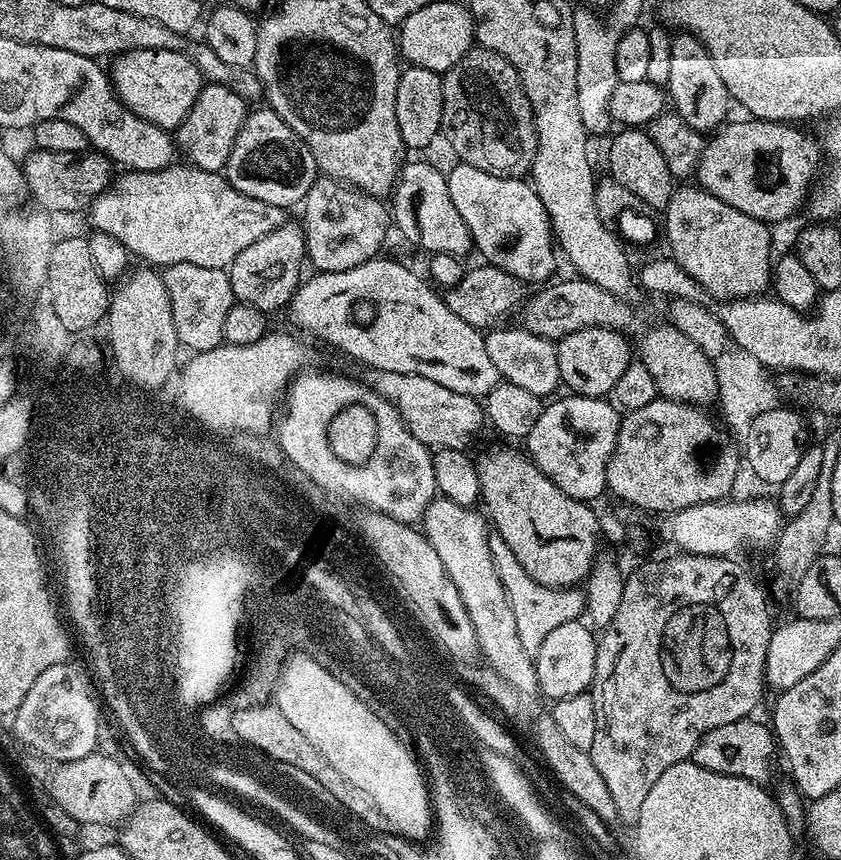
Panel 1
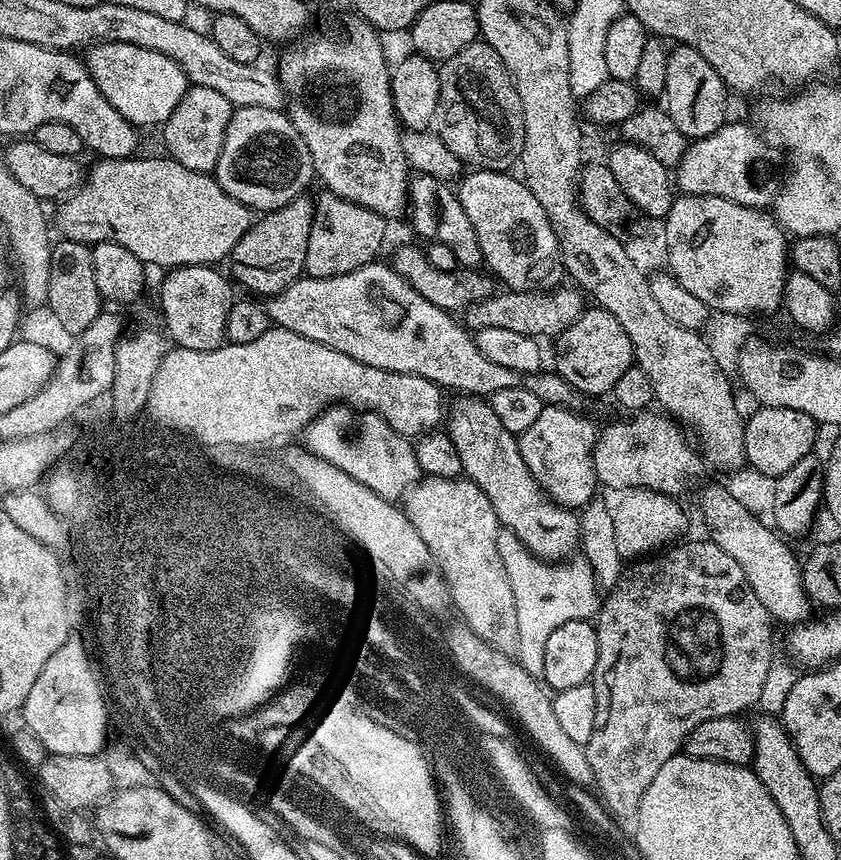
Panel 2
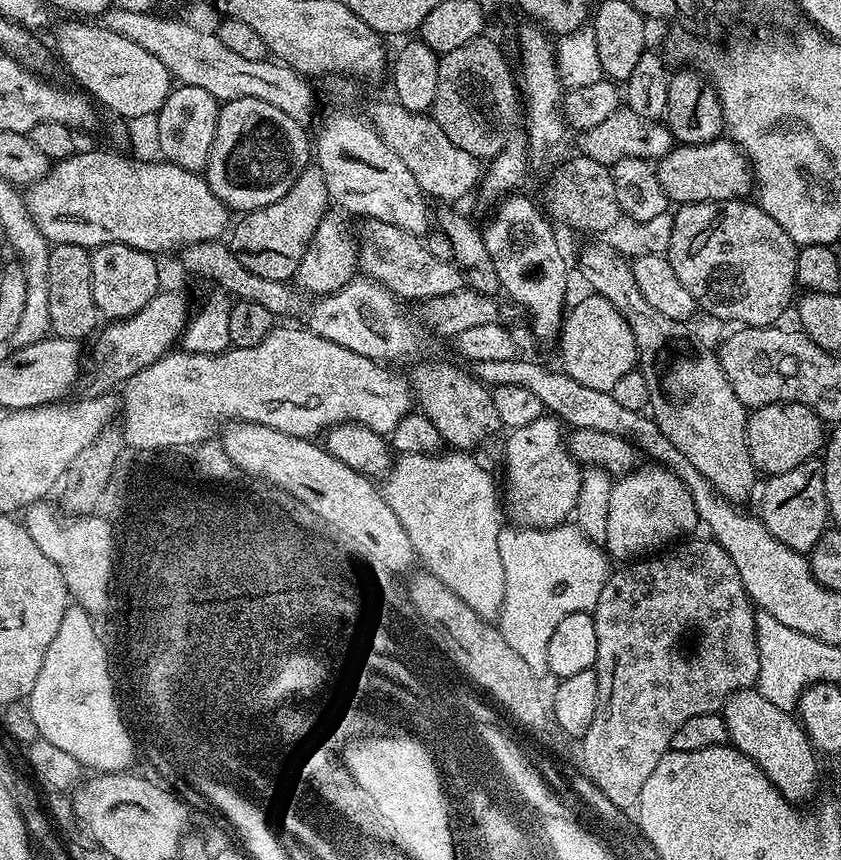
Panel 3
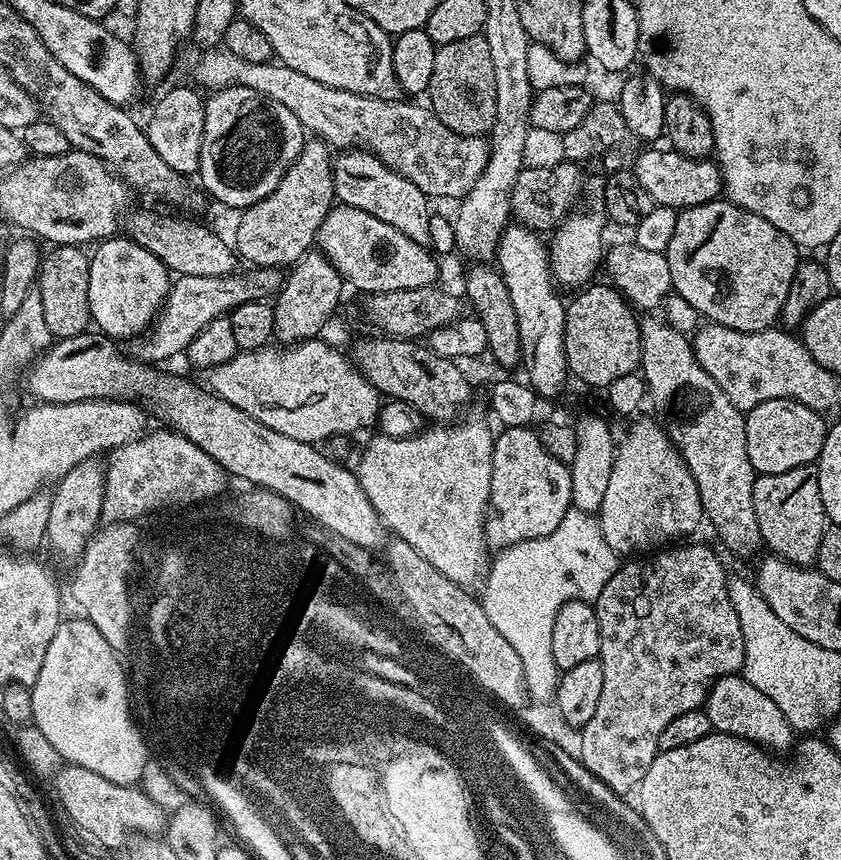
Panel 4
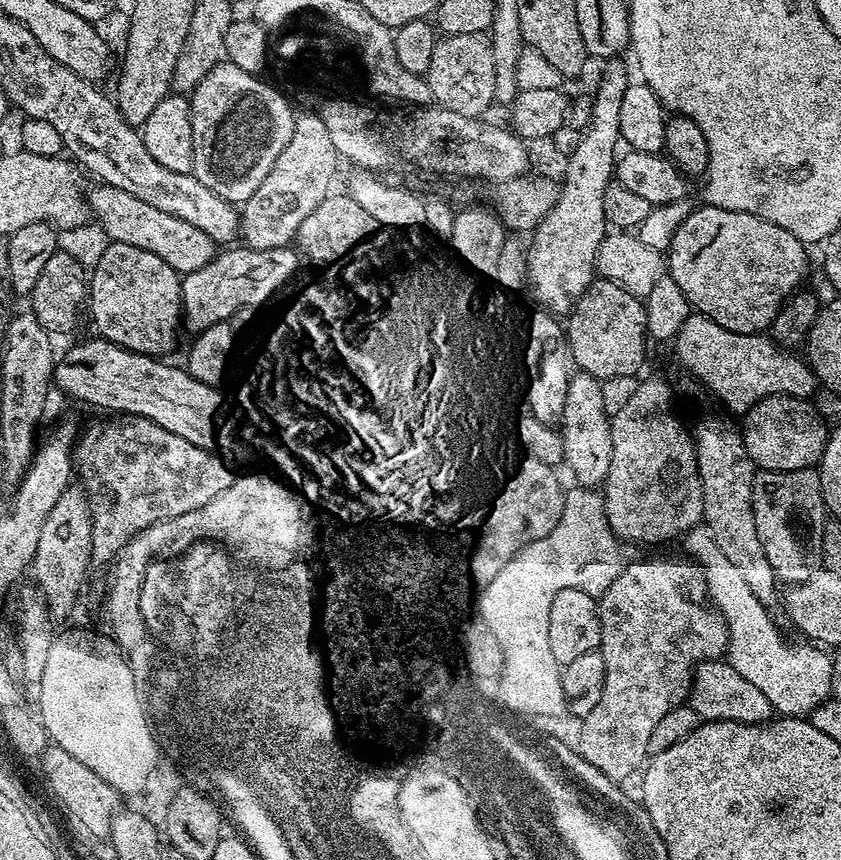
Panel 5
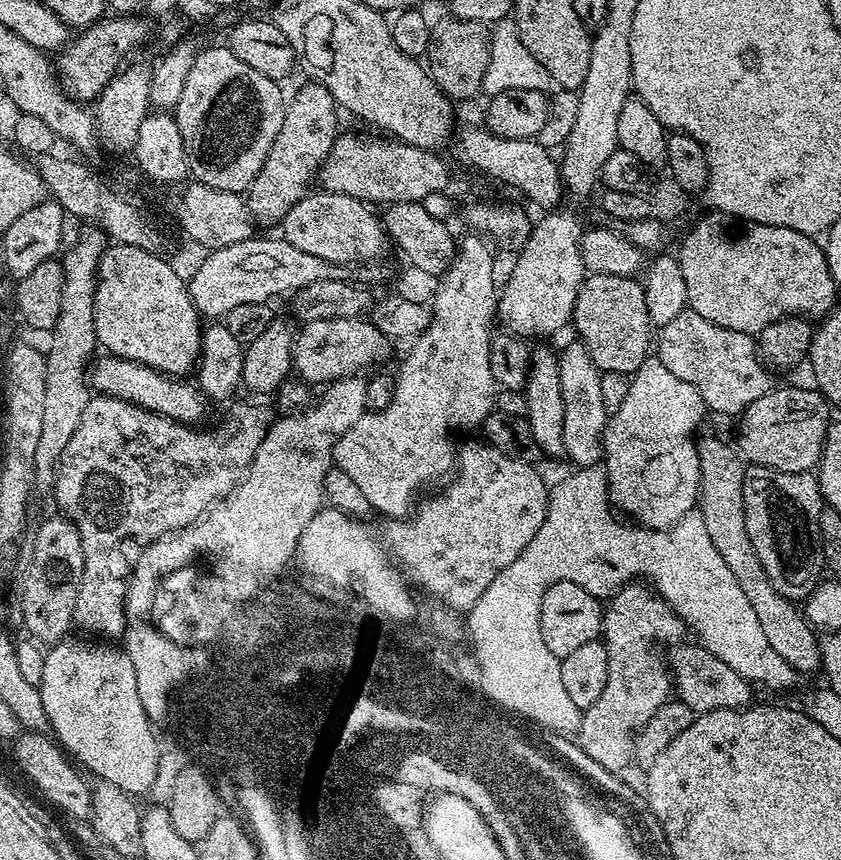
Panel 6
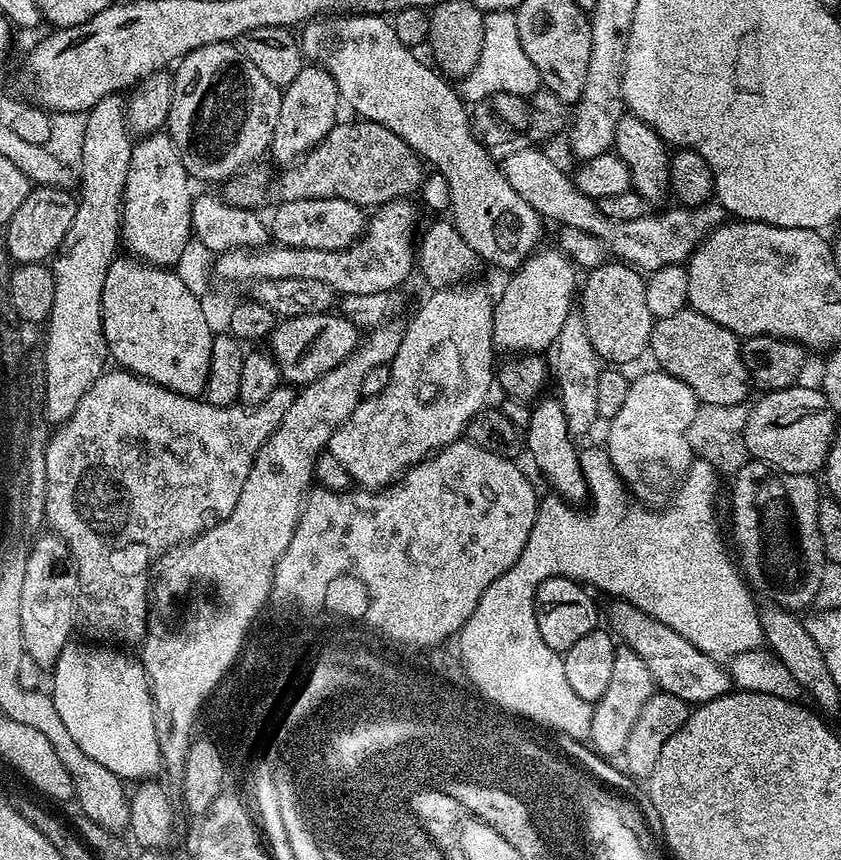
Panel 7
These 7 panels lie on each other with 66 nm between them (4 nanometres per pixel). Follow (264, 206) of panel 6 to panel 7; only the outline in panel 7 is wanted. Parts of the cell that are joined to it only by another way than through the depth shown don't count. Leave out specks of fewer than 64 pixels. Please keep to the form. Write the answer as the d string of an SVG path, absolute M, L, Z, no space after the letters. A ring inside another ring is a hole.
M315 62L305 63L302 70L294 77L294 82L287 84L280 94L280 113L278 126L274 126L274 138L270 149L270 156L288 166L299 161L305 152L310 151L338 122L336 116L342 109L342 101L338 86L334 86L334 78L326 69Z

